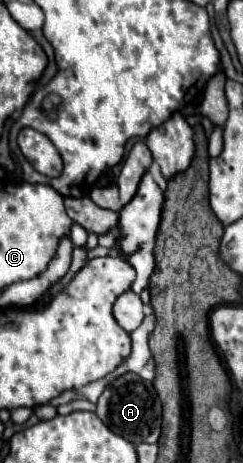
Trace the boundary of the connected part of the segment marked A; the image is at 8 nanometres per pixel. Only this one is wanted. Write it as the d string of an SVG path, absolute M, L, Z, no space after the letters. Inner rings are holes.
M125 373L123 377L115 379L99 397L97 401L97 415L99 419L117 435L131 441L133 445L139 443L159 443L163 419L161 419L161 401L151 381L141 379L135 373Z

